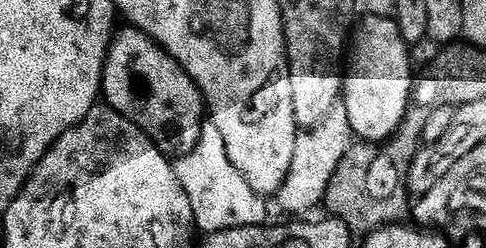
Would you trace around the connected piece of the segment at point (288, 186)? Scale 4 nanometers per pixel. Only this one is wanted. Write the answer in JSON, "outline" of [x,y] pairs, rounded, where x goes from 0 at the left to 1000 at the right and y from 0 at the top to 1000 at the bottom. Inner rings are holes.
{"outline":[[[698,419],[667,468],[667,484],[644,524],[621,524],[609,565],[609,613],[601,625],[601,677],[593,677],[593,710],[574,758],[568,810],[597,859],[597,871],[630,871],[644,831],[660,835],[671,806],[675,742],[683,742],[683,706],[700,677],[700,645],[708,645],[708,613],[728,585],[733,544],[724,516],[724,484],[716,484],[710,427]]]}

